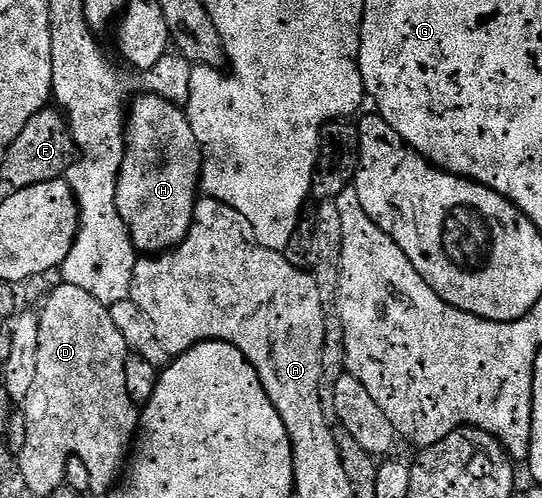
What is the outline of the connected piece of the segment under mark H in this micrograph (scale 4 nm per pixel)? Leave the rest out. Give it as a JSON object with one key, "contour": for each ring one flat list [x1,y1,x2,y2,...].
{"contour":[[140,96,126,112,126,147,116,205,137,253,159,254,178,247,190,230,202,188,204,160,185,109,161,96]]}

